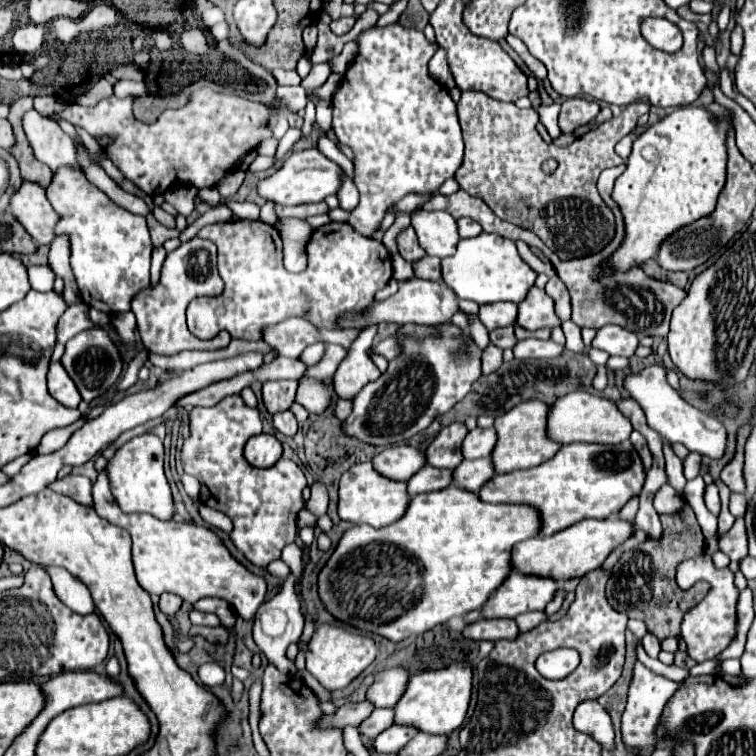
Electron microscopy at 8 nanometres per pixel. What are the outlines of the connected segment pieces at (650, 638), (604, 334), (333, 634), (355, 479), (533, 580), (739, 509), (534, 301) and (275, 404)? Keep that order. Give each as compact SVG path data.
M646 633L642 637L642 645L644 645L644 649L646 649L646 653L650 657L658 657L658 653L660 653L660 641L652 633Z
M605 325L597 330L591 346L606 351L610 355L624 353L624 357L632 357L638 349L638 335L628 329L618 327L618 325Z
M322 623L314 631L308 651L306 651L306 669L320 681L322 687L336 691L348 687L378 655L376 641L370 635L362 635L356 629L346 629Z
M370 461L352 465L340 479L340 501L338 501L338 515L344 521L350 521L354 525L372 525L372 527L386 527L390 523L396 523L402 513L406 513L410 495L406 489L406 481L392 481L380 475Z
M512 571L502 587L482 607L482 617L510 617L514 619L526 611L544 611L554 599L560 583L550 577L534 577Z
M734 493L732 497L730 497L730 511L732 511L732 515L734 517L740 517L740 515L744 515L746 513L746 497L742 495L742 493Z
M534 287L526 301L522 301L518 311L518 325L526 329L542 329L542 327L558 327L560 319L554 311L554 299L544 291Z
M266 381L262 387L264 405L270 415L280 411L288 411L294 403L294 395L298 389L298 381Z

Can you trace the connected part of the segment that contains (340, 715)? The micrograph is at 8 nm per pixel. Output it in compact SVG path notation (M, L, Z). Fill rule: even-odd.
M362 701L362 703L344 703L342 707L338 707L336 715L328 715L326 721L334 721L334 725L340 725L340 727L346 727L346 725L354 725L358 727L364 719L370 717L370 713L374 711L376 707L370 703L370 701Z

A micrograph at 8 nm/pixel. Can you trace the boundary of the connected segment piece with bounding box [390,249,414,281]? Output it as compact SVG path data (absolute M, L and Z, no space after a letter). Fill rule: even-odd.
M398 249L390 251L390 255L392 255L392 265L394 265L394 279L398 279L398 281L410 279L410 275L414 275L412 265L406 265L406 261L400 257Z

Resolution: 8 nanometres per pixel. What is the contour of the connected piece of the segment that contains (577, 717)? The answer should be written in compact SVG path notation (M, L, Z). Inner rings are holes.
M586 701L586 703L578 705L578 709L574 713L574 727L580 733L590 735L604 749L614 751L614 747L616 747L614 725L612 725L608 711L598 701Z

